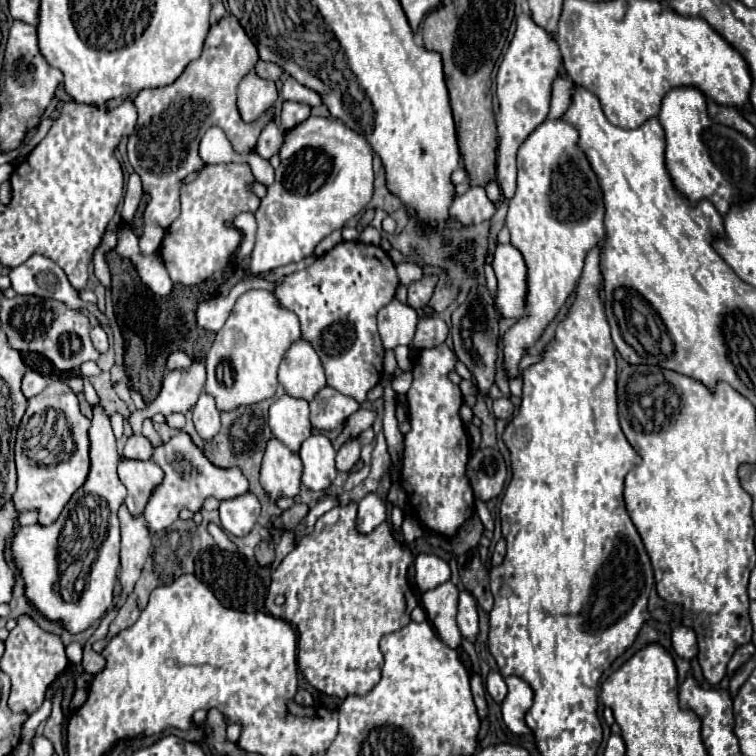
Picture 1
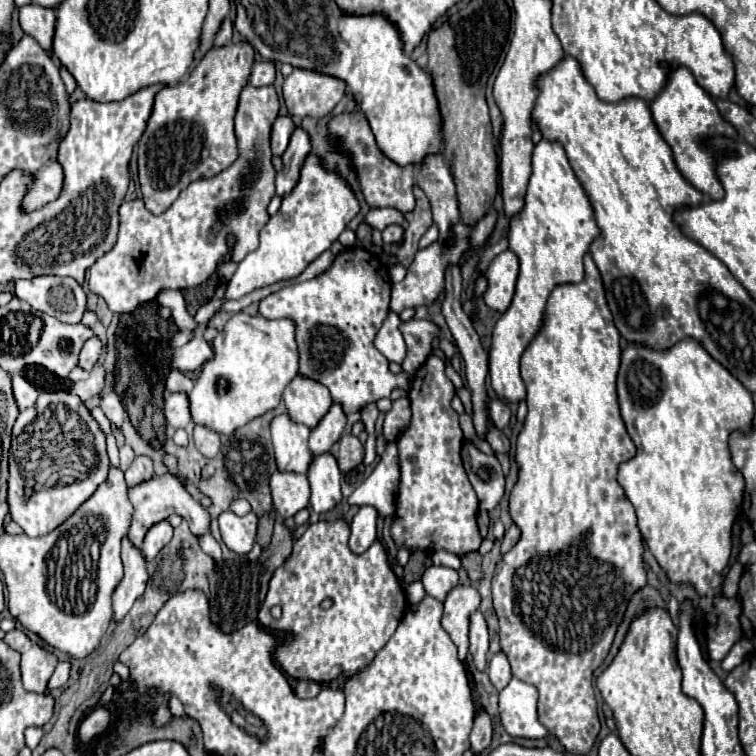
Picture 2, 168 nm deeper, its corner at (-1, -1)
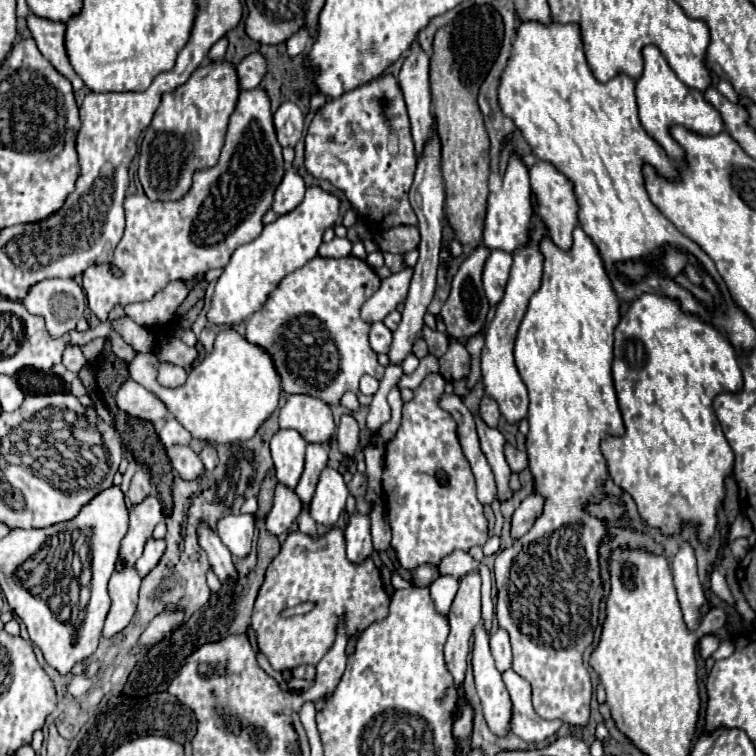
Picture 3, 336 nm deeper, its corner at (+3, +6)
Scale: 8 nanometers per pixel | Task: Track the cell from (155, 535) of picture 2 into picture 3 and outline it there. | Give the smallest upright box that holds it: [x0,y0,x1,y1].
[136,538,166,576]

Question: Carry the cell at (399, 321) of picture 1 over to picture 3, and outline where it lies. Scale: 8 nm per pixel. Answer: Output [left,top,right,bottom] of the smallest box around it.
[370,322,392,352]

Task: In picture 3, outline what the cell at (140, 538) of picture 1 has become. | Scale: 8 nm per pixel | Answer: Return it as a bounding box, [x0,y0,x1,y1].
[104,566,140,638]

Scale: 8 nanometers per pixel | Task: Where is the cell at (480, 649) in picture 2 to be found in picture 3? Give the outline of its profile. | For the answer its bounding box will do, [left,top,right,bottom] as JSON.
[472,624,510,736]

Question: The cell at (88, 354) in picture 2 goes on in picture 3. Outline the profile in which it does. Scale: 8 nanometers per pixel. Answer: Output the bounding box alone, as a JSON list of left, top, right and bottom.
[62,346,86,372]

